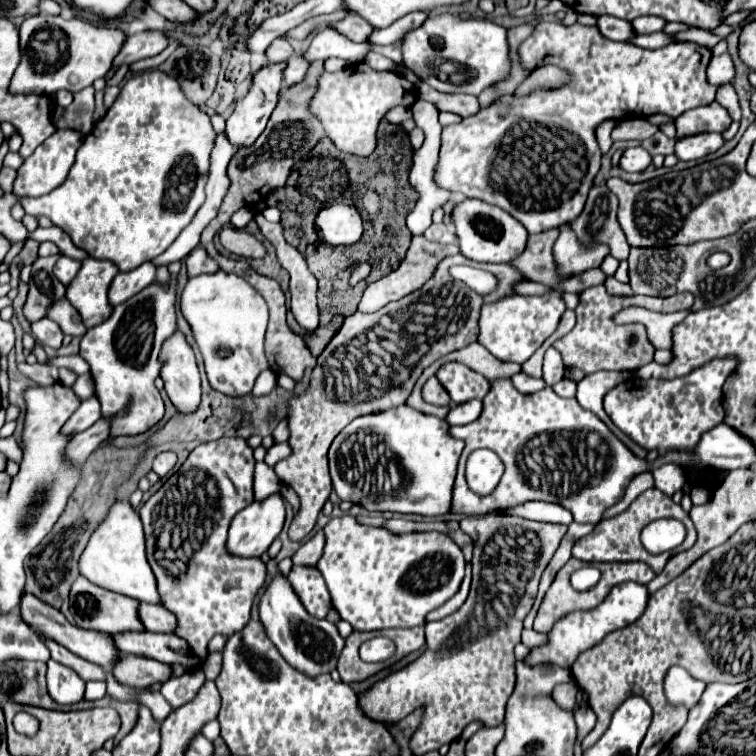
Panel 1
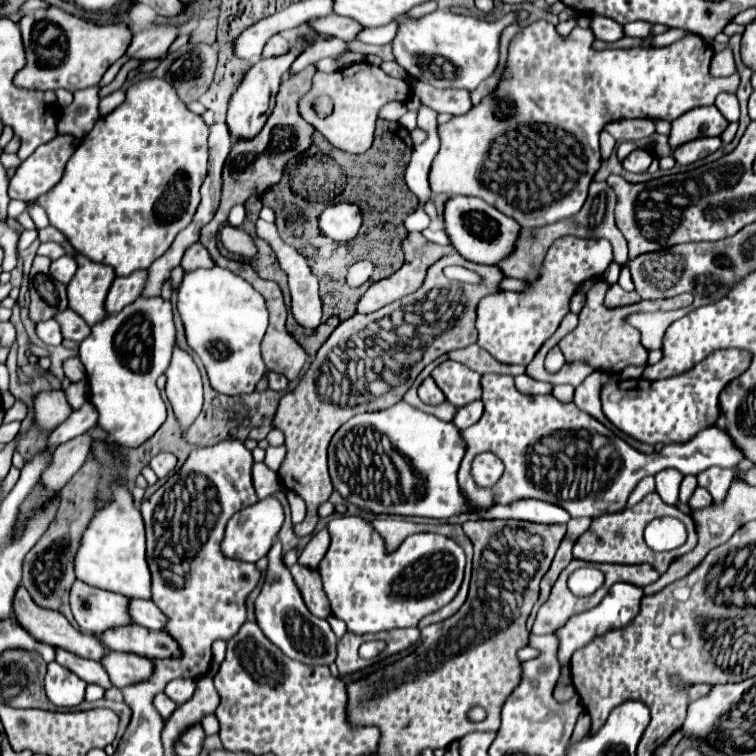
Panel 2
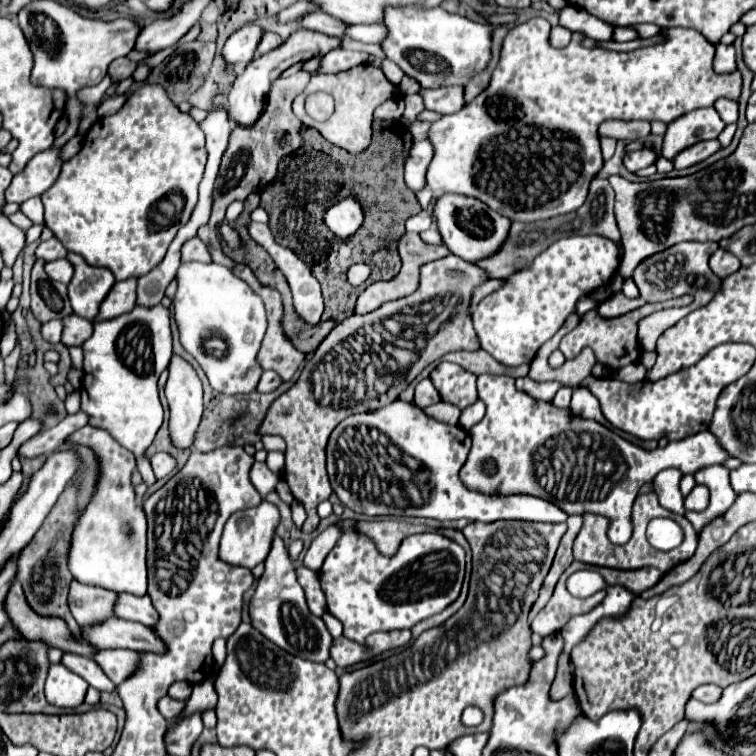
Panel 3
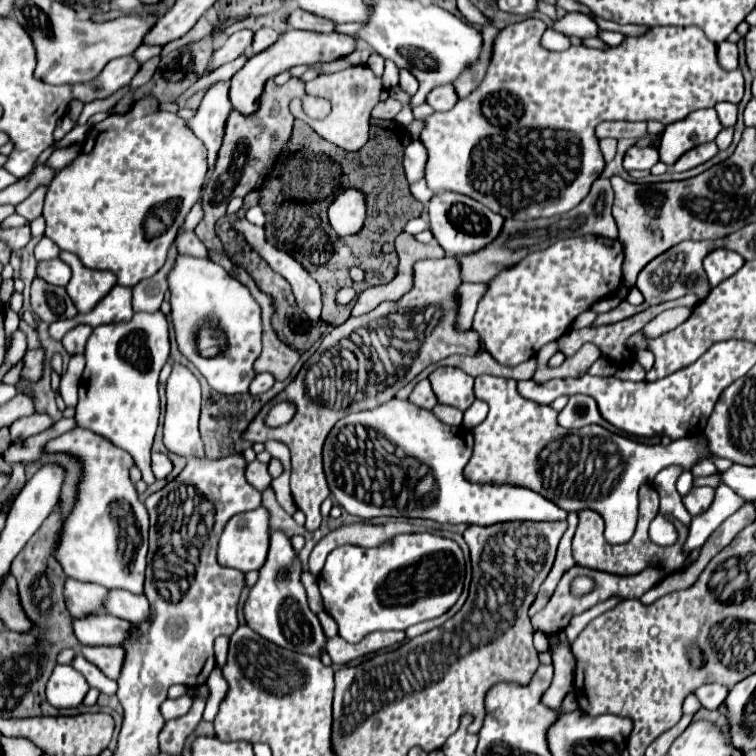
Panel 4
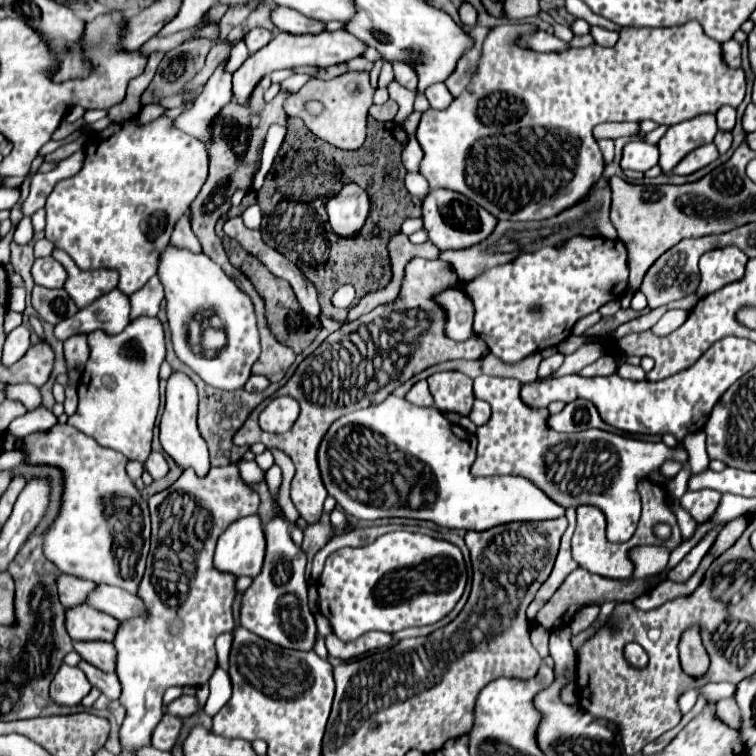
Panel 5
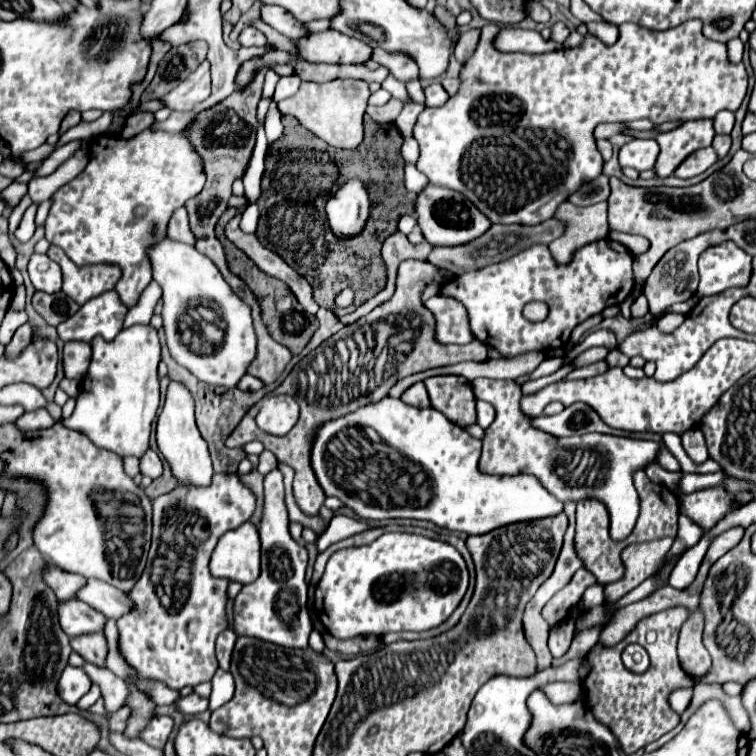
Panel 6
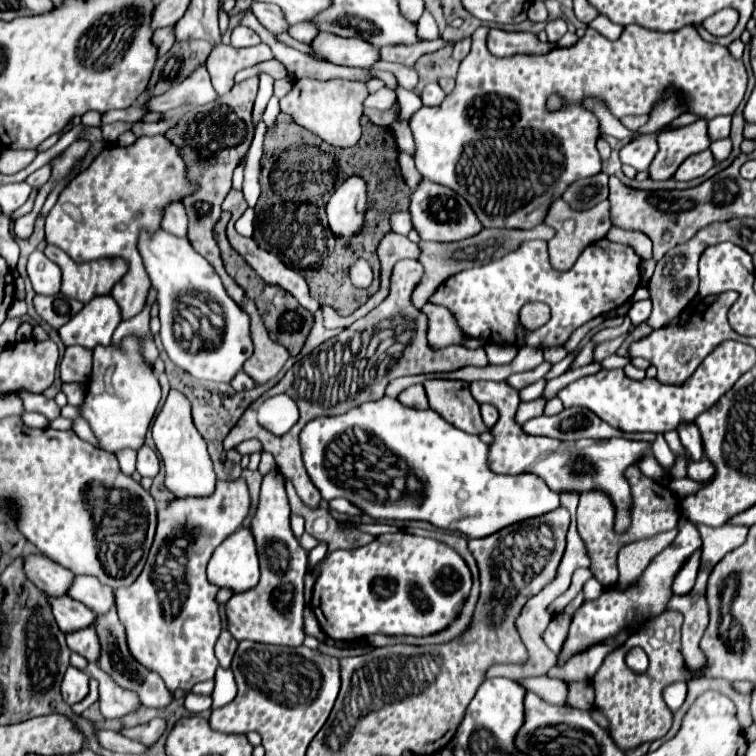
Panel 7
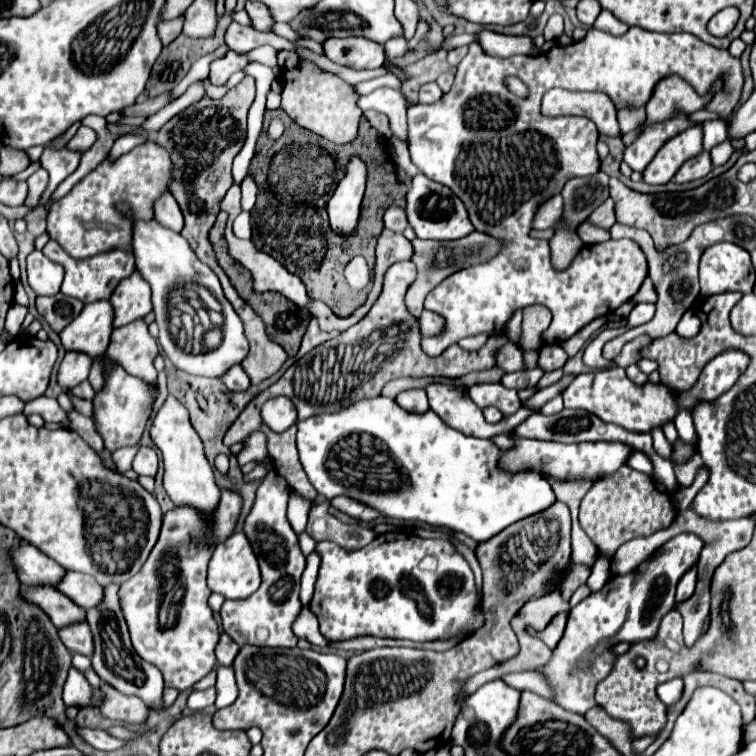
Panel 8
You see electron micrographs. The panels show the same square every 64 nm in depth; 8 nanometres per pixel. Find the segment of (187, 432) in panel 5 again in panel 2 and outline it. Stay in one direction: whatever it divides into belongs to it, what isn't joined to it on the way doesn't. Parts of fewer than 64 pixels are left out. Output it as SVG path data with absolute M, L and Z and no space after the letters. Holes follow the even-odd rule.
M178 344L172 352L172 362L166 368L166 396L180 422L180 428L188 428L202 410L202 376L192 356Z

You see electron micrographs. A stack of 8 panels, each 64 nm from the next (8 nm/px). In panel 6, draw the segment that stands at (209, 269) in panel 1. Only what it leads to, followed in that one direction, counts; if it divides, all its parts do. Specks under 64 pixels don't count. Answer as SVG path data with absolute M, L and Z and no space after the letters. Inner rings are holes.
M178 208L174 212L174 216L170 218L170 224L168 224L168 236L176 242L184 242L184 244L192 244L196 242L196 238L192 236L192 230L190 230L190 224L188 224L188 214L186 214L186 208Z

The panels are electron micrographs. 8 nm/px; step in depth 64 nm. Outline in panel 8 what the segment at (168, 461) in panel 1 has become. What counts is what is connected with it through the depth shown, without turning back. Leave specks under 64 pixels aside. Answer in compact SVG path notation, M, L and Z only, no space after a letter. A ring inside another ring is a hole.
M140 446L132 468L138 474L144 474L144 476L156 476L156 472L158 472L158 456L156 456L156 452L152 448Z

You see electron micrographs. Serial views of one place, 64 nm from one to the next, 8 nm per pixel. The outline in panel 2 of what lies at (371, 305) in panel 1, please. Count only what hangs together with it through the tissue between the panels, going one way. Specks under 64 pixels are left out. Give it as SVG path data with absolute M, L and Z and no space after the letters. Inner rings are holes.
M418 232L408 234L408 238L404 240L404 254L406 254L404 266L402 266L398 272L394 272L392 276L370 284L370 288L366 290L366 294L364 294L364 296L360 298L360 302L358 302L358 312L360 312L360 314L376 312L376 310L380 310L380 308L386 306L386 304L390 304L390 302L394 302L394 300L400 300L402 296L408 296L408 294L416 292L416 290L422 286L428 268L430 268L436 260L440 260L442 256L448 256L448 254L452 254L452 252L456 252L452 246L436 246L436 250L430 250L430 248L428 248L428 240L426 240L422 234L418 234Z

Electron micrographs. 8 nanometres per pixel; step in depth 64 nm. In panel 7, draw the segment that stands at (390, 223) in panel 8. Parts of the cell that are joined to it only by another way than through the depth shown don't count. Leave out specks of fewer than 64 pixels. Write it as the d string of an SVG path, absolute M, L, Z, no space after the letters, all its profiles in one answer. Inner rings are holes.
M398 212L392 214L392 230L398 234L408 234L412 230L412 220L408 212Z

